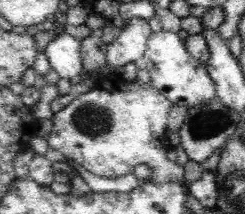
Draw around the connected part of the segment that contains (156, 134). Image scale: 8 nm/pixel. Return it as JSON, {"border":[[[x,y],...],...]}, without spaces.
{"border":[[[138,79],[132,82],[124,81],[123,87],[104,90],[96,85],[89,92],[74,98],[68,106],[53,115],[52,130],[48,134],[48,146],[62,152],[78,166],[92,172],[100,178],[120,178],[132,174],[136,164],[148,164],[154,170],[154,182],[185,182],[182,168],[167,158],[166,128],[168,114],[173,103],[165,98],[153,84],[143,86]]]}

